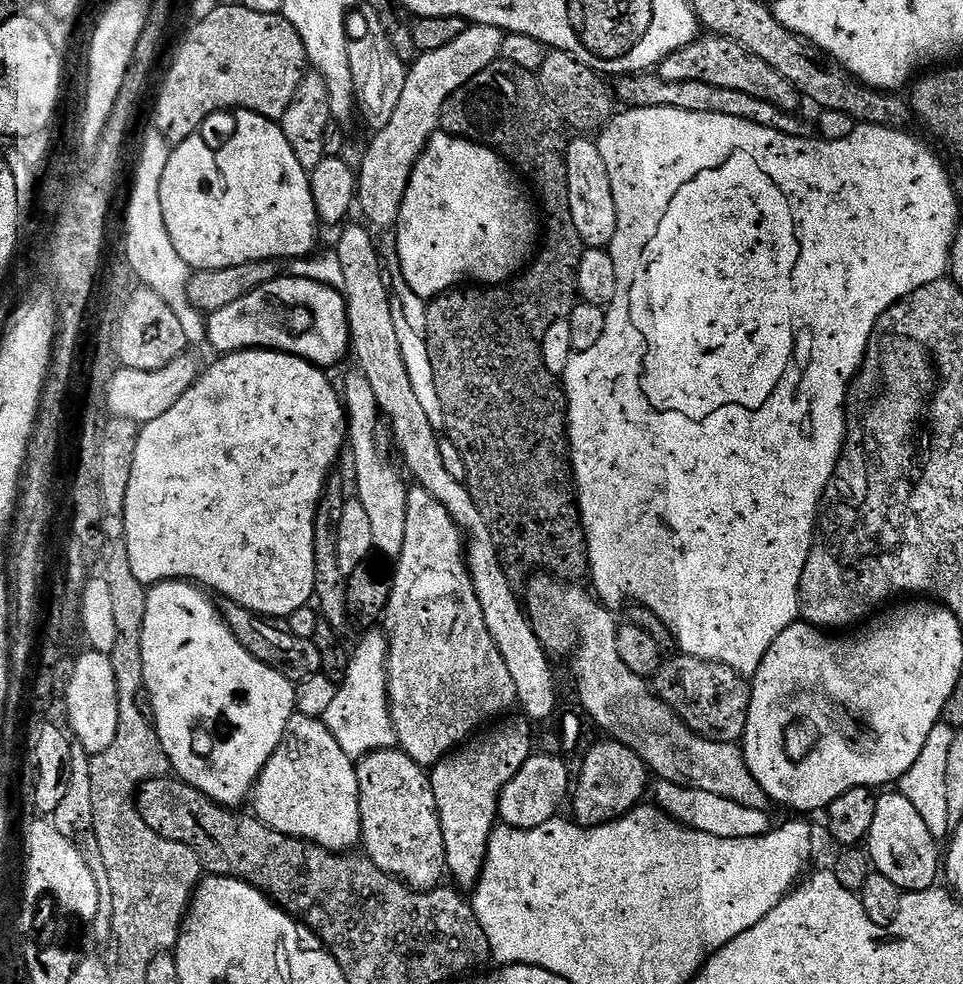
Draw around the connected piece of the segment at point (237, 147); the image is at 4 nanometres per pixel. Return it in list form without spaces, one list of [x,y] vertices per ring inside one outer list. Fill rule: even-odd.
[[[240,110],[235,116],[236,129],[217,152],[203,140],[203,135],[191,136],[169,151],[166,171],[162,173],[160,197],[166,230],[179,257],[197,272],[226,270],[226,266],[242,266],[242,262],[255,260],[291,262],[312,255],[317,247],[312,181],[294,150],[290,150],[283,127],[256,112]]]

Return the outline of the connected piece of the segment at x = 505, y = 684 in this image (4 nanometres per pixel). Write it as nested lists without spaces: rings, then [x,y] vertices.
[[[412,486],[408,489],[406,534],[395,564],[392,593],[382,617],[382,628],[388,637],[388,663],[386,665],[388,670],[388,715],[392,718],[392,728],[396,731],[396,743],[400,751],[405,752],[410,758],[414,758],[414,762],[418,762],[421,768],[428,770],[435,766],[443,756],[448,755],[452,749],[459,748],[481,726],[503,717],[509,711],[507,708],[516,704],[514,678],[510,678],[510,669],[506,666],[506,661],[502,658],[494,638],[490,636],[490,630],[486,628],[486,618],[482,618],[482,606],[478,606],[478,594],[474,594],[474,586],[468,573],[466,537],[446,510],[446,506],[442,502],[438,502],[438,498],[434,498],[425,488]]]

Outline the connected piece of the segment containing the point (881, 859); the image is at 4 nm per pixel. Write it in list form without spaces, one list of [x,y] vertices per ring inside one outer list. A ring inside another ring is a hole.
[[[903,791],[885,792],[888,793],[876,801],[874,826],[870,826],[866,841],[866,851],[872,860],[873,869],[890,878],[890,882],[894,882],[901,893],[921,892],[931,888],[942,872],[942,852],[936,849],[937,837],[932,835],[926,822],[922,822],[922,814],[918,814],[914,802],[910,802]]]

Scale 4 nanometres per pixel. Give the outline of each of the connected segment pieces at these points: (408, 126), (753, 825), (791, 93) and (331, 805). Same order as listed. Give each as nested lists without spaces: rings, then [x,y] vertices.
[[[472,24],[465,32],[458,34],[454,42],[439,50],[419,53],[411,61],[402,98],[394,109],[393,117],[388,124],[378,128],[377,136],[369,142],[364,161],[358,167],[358,208],[364,211],[363,219],[373,229],[388,230],[395,225],[414,166],[432,133],[440,128],[440,115],[446,98],[450,98],[454,90],[466,86],[470,78],[482,74],[482,70],[501,59],[504,37],[505,33],[494,26]]]
[[[659,779],[653,787],[652,794],[656,796],[657,807],[663,809],[672,819],[679,821],[680,824],[684,824],[688,828],[714,834],[715,837],[760,837],[765,836],[772,829],[771,815],[768,812],[739,806],[736,802],[731,802],[730,799],[720,798],[716,794],[691,788],[688,785]]]
[[[701,34],[690,46],[682,46],[682,50],[674,50],[658,66],[658,74],[666,82],[710,82],[710,86],[726,86],[730,90],[742,90],[742,94],[750,94],[754,98],[762,98],[762,102],[770,102],[787,112],[801,111],[802,97],[800,91],[778,74],[774,66],[762,62],[754,54],[750,54],[738,42],[725,36]]]
[[[294,714],[284,741],[266,762],[250,797],[255,817],[287,836],[309,840],[331,852],[347,853],[361,843],[360,795],[353,757],[338,746],[323,719]]]

